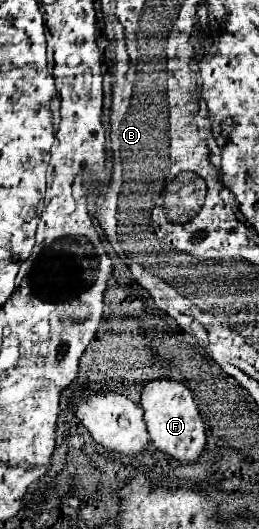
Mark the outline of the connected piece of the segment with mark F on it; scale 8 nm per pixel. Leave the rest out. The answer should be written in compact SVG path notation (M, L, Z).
M152 380L144 386L140 396L140 406L144 410L144 422L154 446L182 462L196 462L206 446L204 422L200 418L198 406L192 398L192 392L174 380Z

